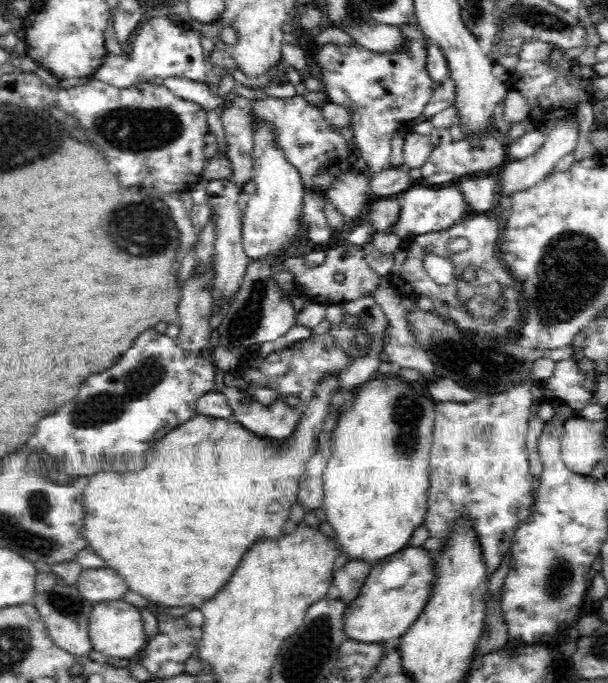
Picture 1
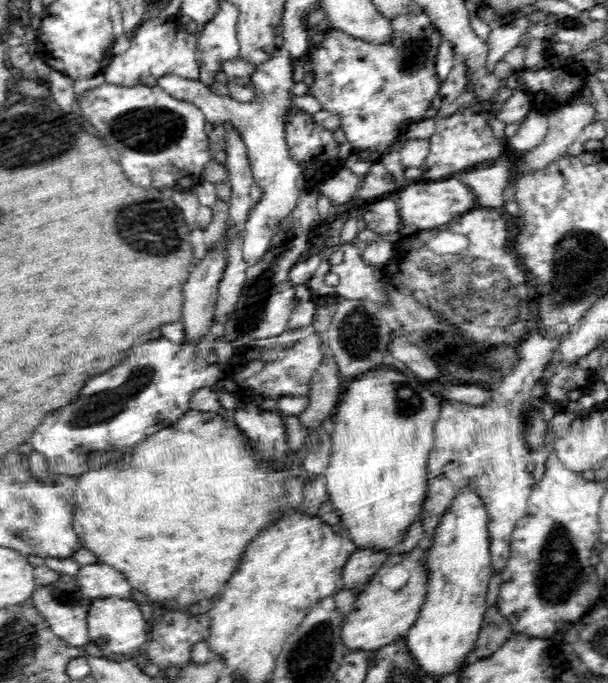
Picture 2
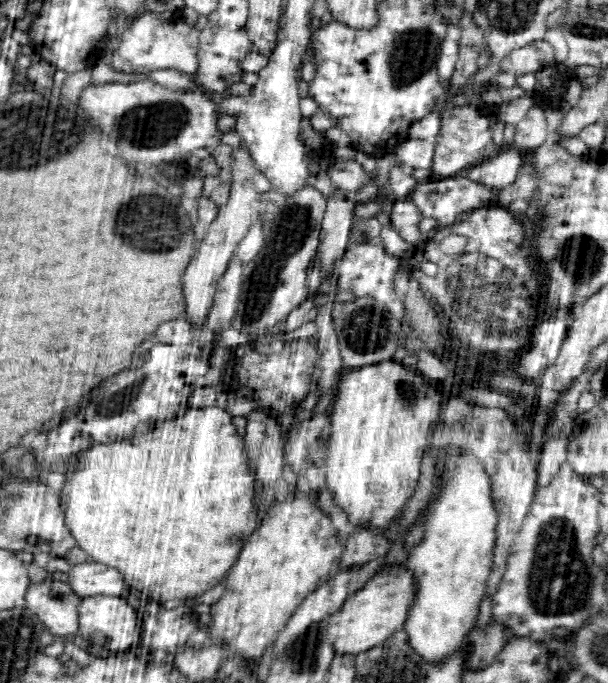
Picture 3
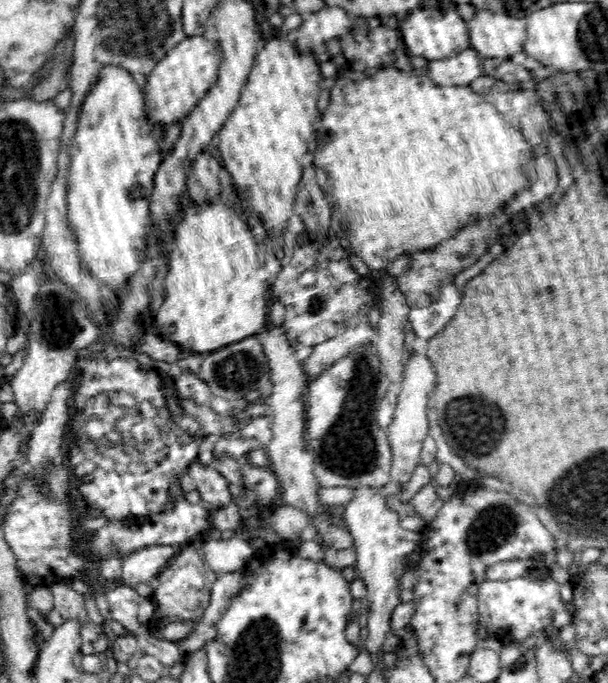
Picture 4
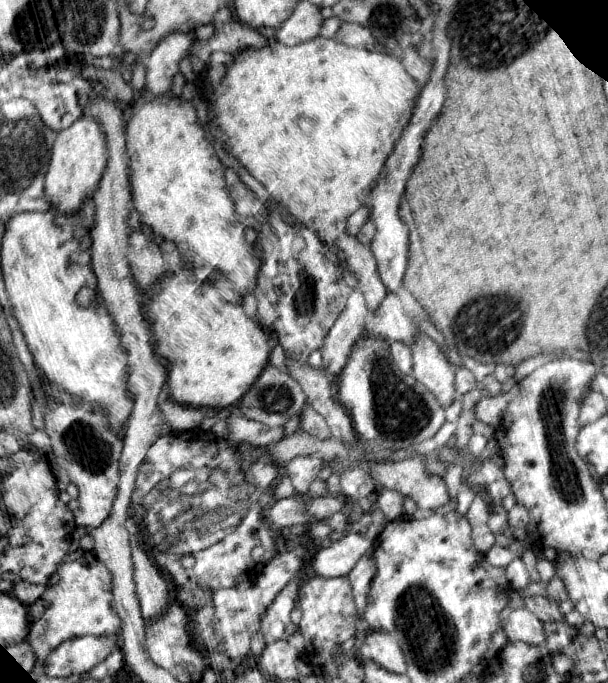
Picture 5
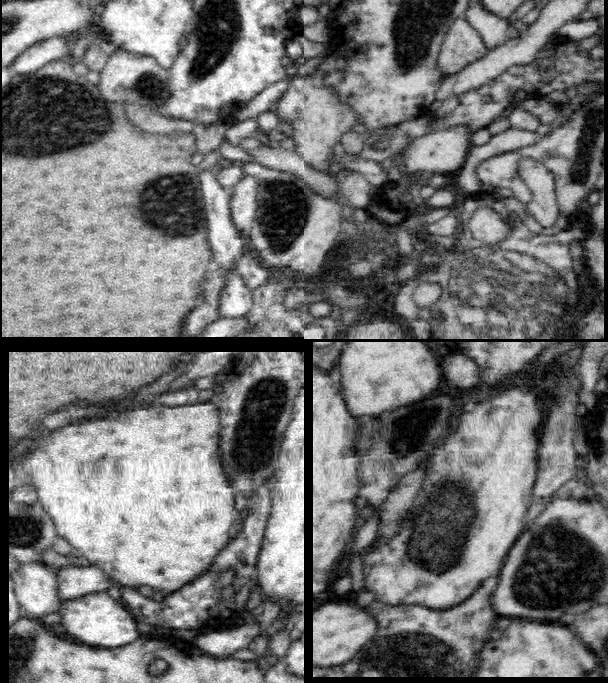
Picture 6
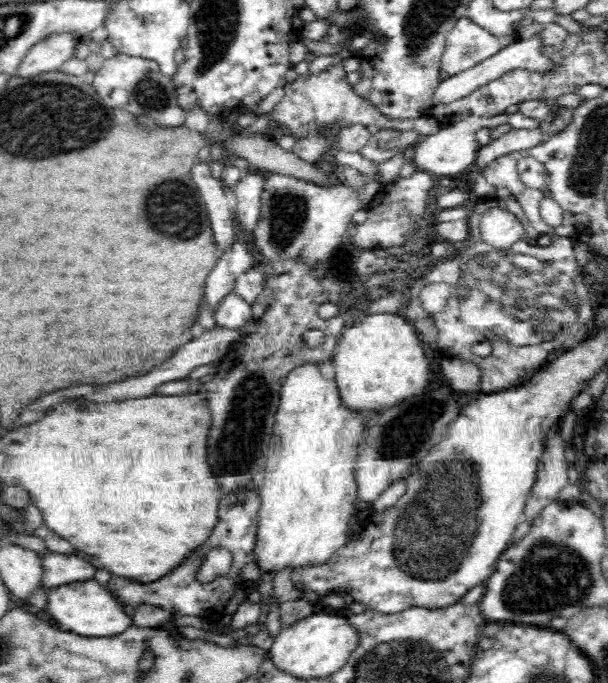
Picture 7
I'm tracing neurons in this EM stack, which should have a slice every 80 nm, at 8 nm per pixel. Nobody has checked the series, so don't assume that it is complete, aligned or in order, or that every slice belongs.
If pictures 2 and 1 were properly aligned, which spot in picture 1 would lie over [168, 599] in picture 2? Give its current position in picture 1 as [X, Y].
[164, 598]

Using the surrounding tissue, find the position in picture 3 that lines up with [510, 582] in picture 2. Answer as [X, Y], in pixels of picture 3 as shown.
[509, 586]

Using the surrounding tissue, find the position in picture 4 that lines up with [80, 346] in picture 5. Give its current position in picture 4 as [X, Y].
[108, 230]

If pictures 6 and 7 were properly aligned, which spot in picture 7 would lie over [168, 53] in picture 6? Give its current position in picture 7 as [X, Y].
[167, 58]

